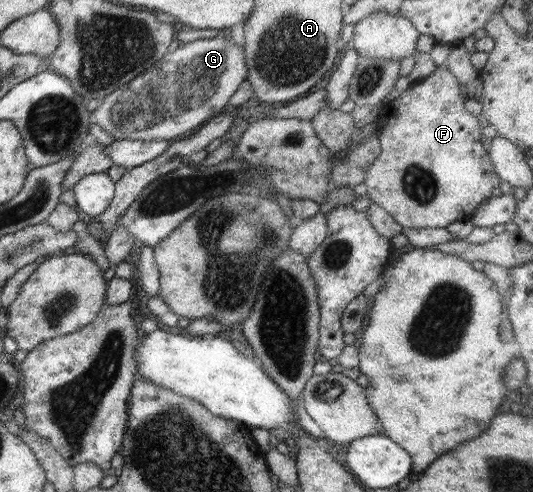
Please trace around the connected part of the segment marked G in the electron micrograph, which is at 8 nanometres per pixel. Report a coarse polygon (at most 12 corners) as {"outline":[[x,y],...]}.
{"outline":[[219,35],[179,44],[101,98],[114,140],[170,140],[247,78]]}

